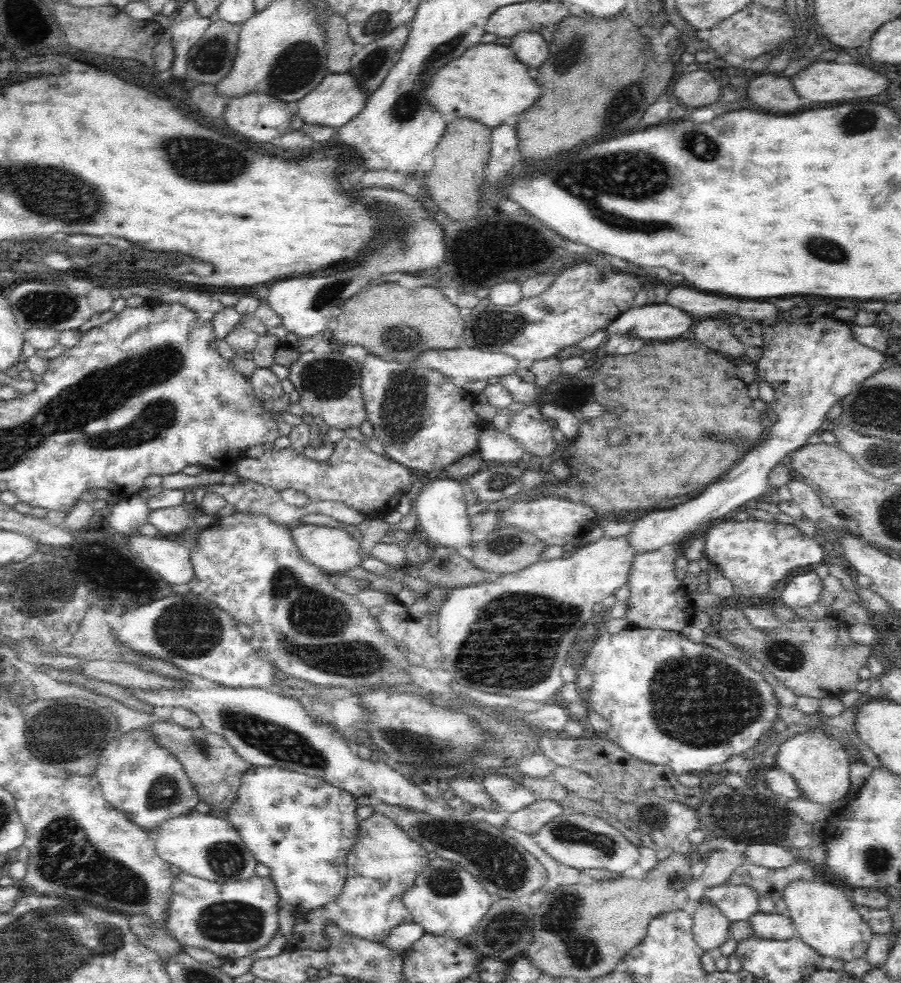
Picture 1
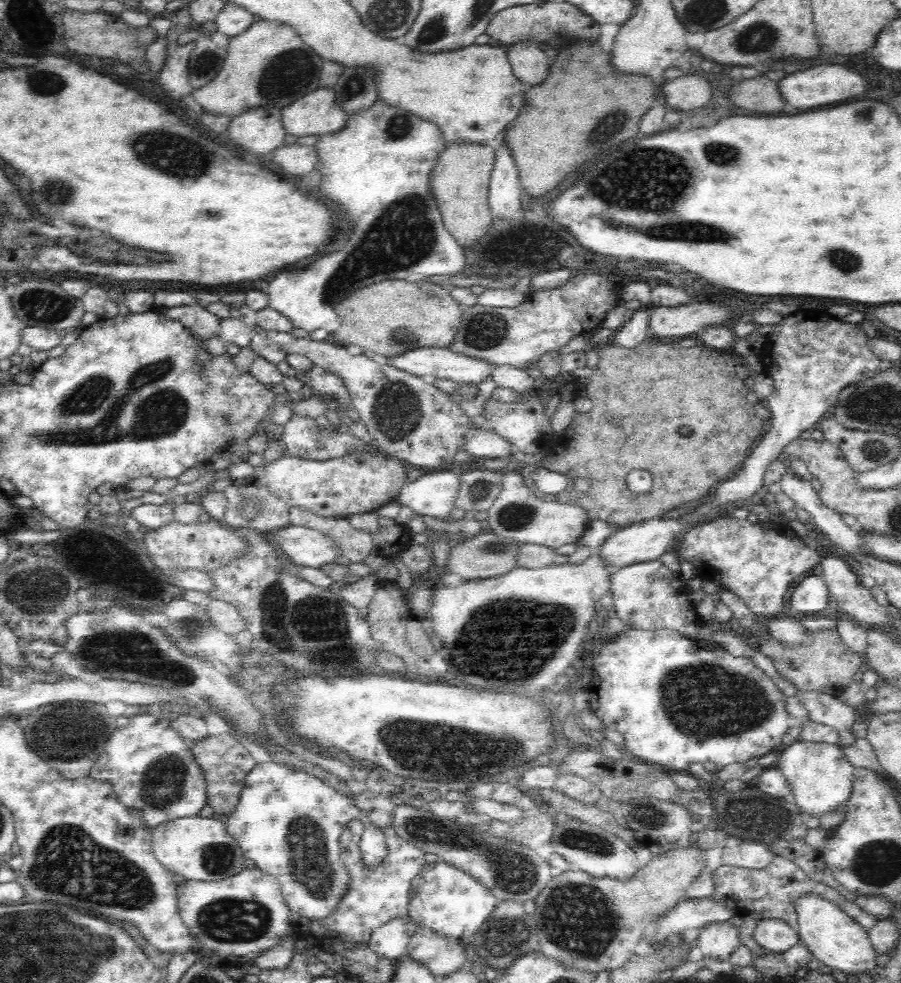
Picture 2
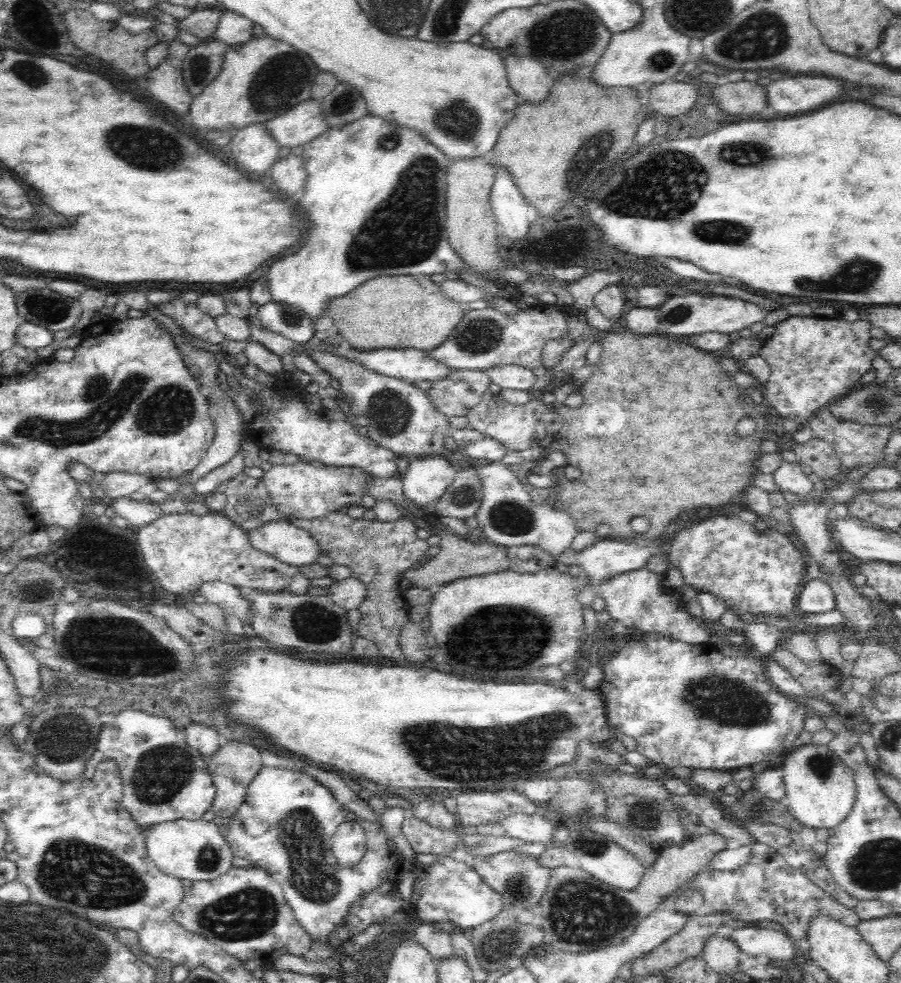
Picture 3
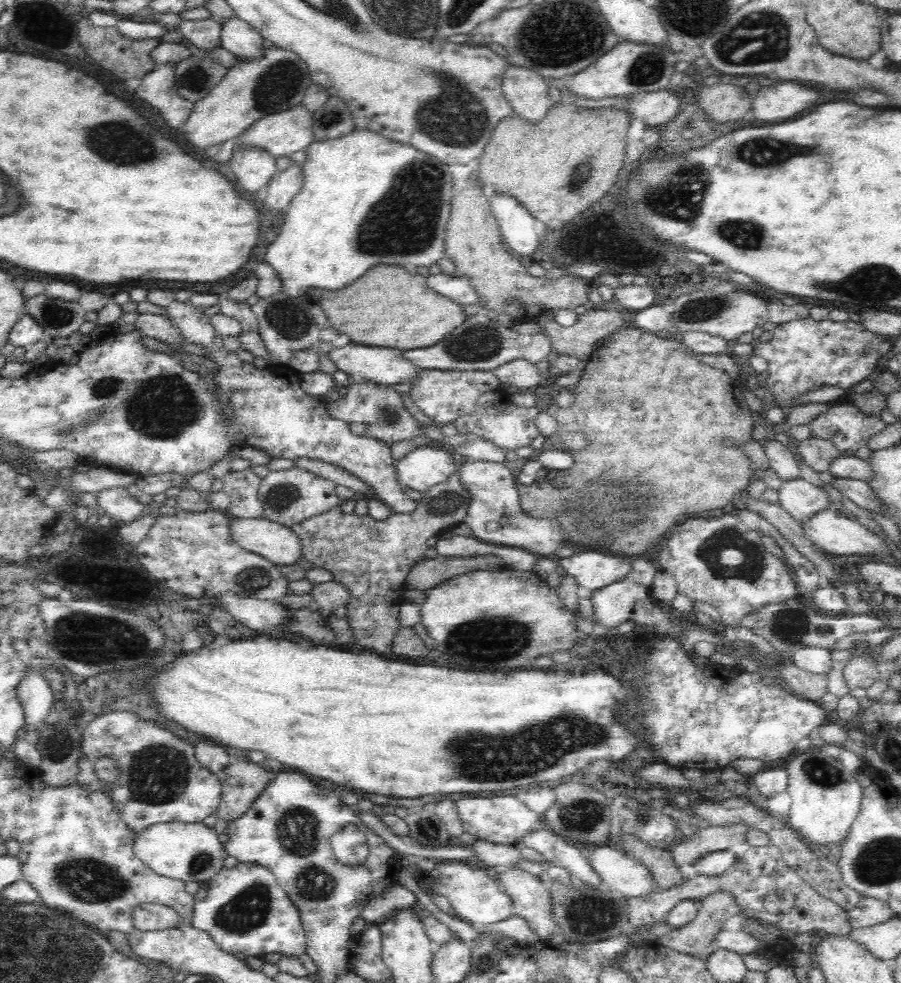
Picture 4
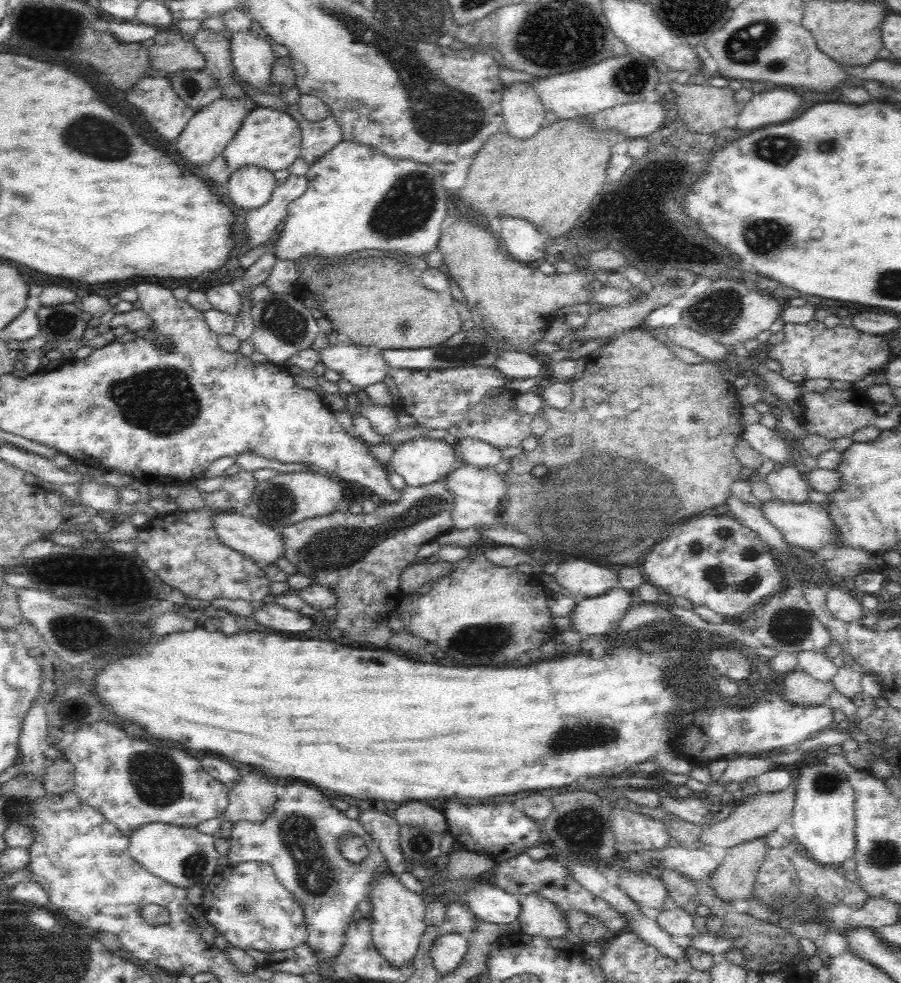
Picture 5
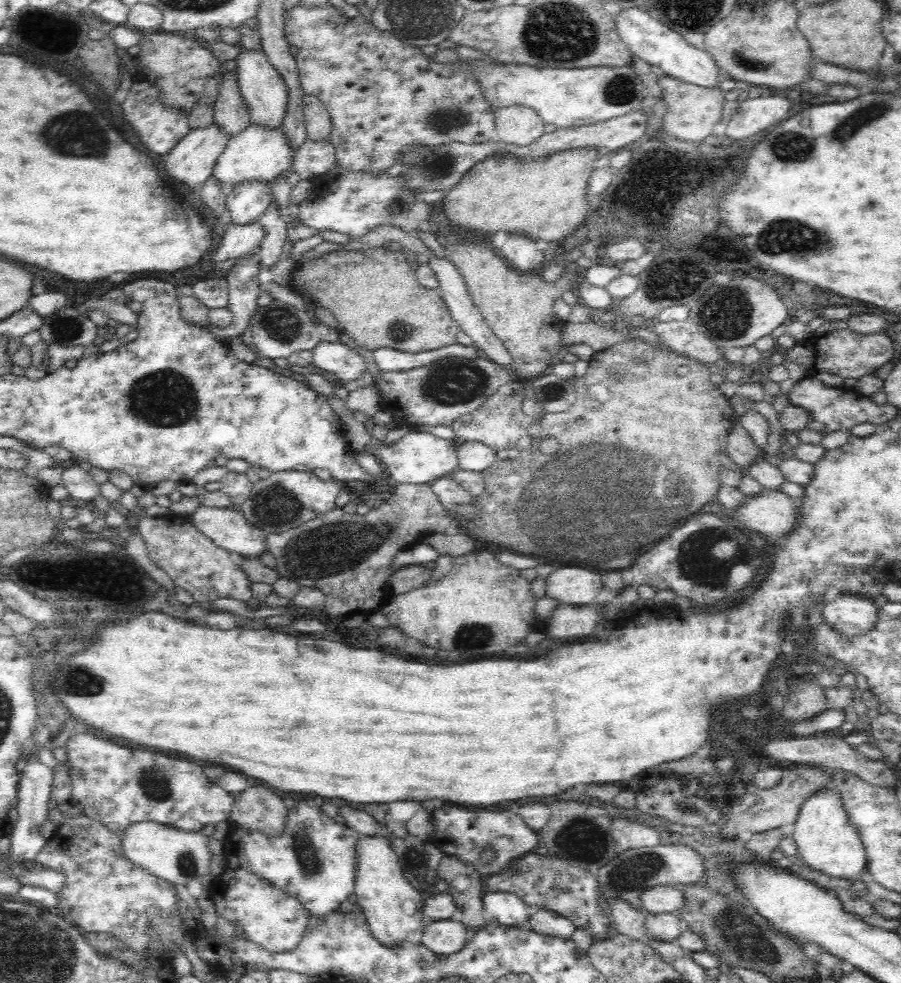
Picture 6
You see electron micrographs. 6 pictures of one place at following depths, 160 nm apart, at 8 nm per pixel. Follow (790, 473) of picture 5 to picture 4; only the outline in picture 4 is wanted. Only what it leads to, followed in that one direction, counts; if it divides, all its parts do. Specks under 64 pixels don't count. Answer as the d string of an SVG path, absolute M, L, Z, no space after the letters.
M802 477L794 480L782 480L778 490L778 501L796 522L808 520L812 514L831 508L831 503L826 492L820 486L814 485Z

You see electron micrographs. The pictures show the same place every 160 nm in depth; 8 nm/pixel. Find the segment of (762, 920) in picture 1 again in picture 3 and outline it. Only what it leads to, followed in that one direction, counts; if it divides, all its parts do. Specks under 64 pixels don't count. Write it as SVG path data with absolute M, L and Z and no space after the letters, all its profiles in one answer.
M774 925L734 928L729 939L750 957L766 955L769 960L782 962L794 957L793 940Z

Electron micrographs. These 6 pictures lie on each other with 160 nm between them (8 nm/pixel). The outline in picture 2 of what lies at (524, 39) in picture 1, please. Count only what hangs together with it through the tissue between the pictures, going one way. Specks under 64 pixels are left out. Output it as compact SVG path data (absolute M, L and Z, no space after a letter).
M518 42L509 48L507 57L512 73L522 83L524 93L546 80L551 63L536 43Z

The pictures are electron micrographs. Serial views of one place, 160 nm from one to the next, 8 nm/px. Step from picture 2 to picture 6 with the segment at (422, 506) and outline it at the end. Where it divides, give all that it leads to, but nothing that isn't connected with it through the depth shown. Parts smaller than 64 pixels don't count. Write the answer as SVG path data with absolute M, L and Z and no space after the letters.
M410 430L393 444L376 449L375 454L386 472L398 484L430 484L434 480L450 476L458 467L457 441L438 437L428 431Z

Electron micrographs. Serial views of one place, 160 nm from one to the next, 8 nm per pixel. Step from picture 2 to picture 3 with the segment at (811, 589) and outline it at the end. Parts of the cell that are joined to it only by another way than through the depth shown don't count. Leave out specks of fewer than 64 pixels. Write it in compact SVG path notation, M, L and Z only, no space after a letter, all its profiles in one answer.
M820 577L804 586L797 602L798 608L806 614L822 614L836 608L836 597L831 586Z

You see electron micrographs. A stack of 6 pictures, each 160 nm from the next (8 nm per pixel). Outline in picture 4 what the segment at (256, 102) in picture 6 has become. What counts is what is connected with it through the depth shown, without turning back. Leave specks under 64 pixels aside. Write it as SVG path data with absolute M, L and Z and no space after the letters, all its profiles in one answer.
M231 18L221 25L221 47L234 54L238 61L255 61L264 56L264 38L242 19Z

